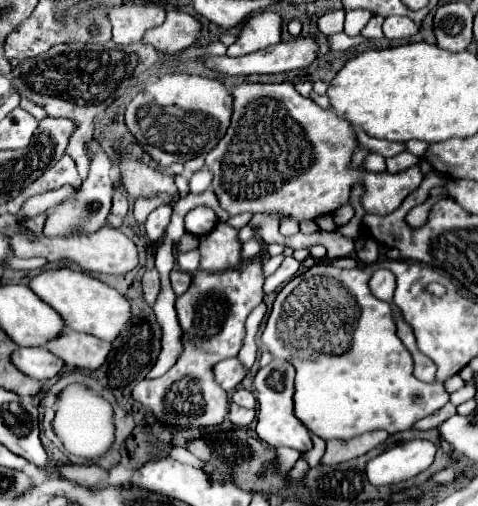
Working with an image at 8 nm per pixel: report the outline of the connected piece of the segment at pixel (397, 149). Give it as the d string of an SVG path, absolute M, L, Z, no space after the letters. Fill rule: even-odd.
M358 133L358 141L362 147L382 155L382 157L394 157L398 153L404 153L406 151L406 145L404 143L392 143L392 141L378 141L374 137L368 137L366 133Z

